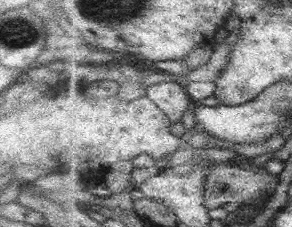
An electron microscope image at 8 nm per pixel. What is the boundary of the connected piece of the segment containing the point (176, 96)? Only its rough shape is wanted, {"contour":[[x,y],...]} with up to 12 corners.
{"contour":[[176,82],[150,84],[146,96],[176,123],[190,91]]}

